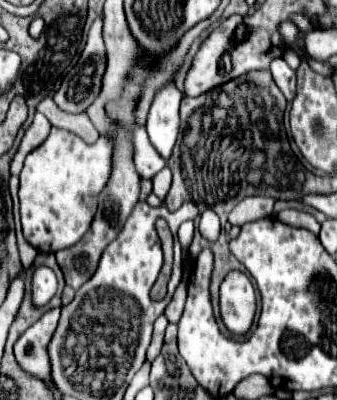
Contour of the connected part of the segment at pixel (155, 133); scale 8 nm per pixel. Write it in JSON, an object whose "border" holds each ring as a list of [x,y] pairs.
{"border":[[[169,85],[155,95],[155,101],[147,117],[145,127],[149,139],[163,159],[171,157],[179,137],[179,103],[181,93],[177,91],[175,85]]]}

